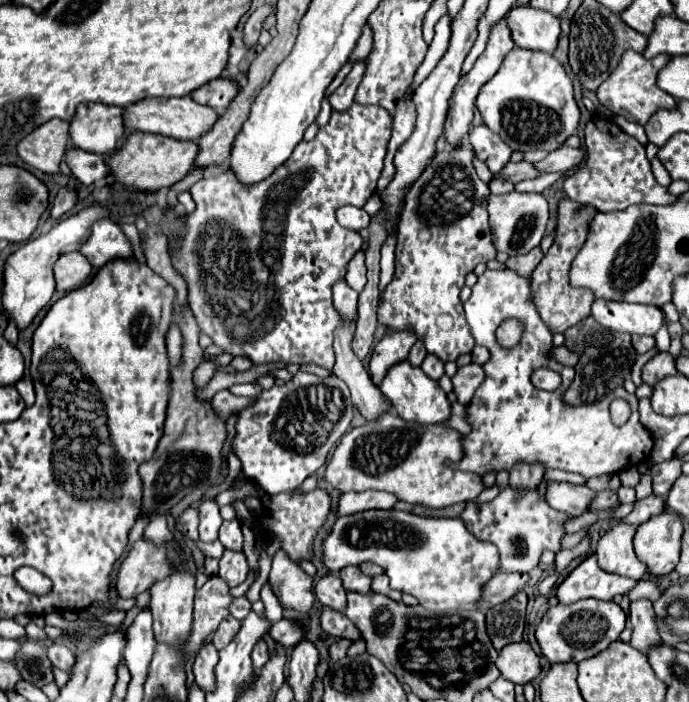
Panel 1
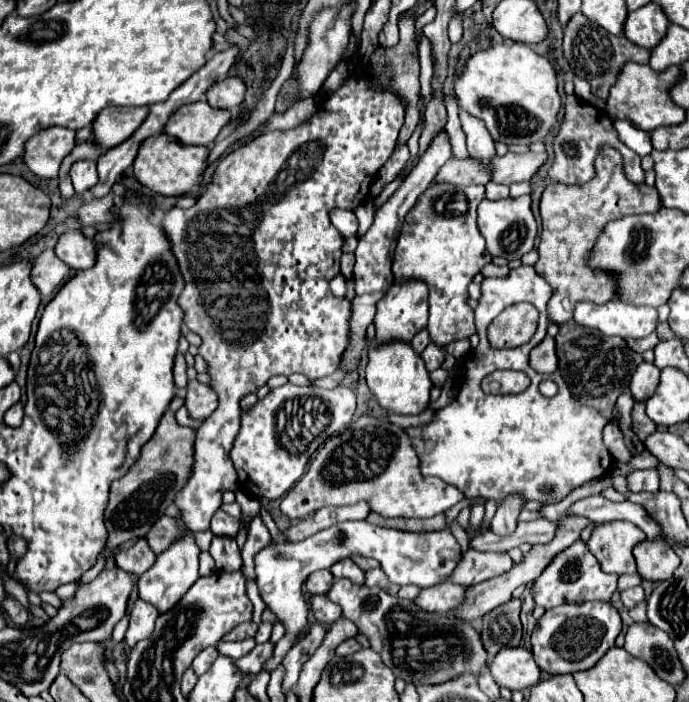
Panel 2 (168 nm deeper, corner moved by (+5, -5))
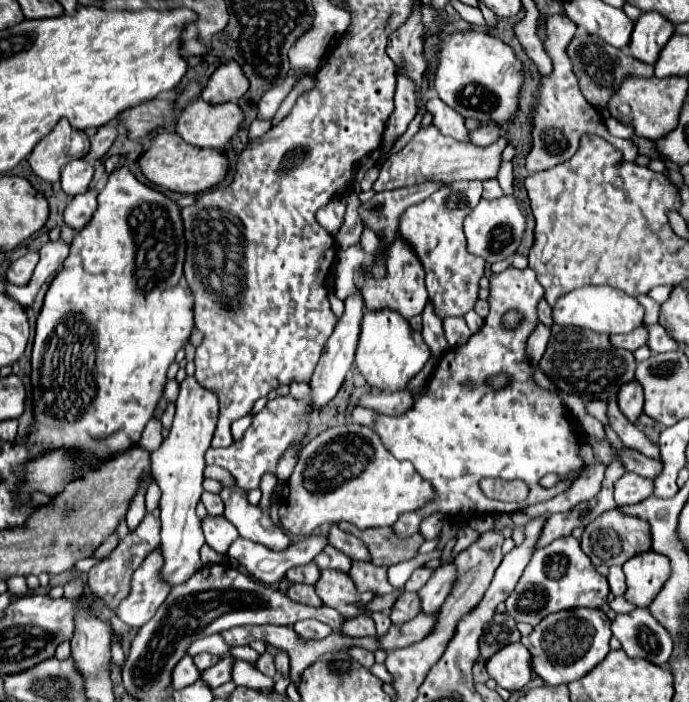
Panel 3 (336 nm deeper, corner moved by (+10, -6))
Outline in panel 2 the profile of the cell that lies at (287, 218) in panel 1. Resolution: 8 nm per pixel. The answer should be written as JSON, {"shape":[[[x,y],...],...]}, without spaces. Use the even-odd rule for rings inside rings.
{"shape":[[[353,74],[349,80],[345,80],[345,84],[337,92],[333,92],[327,100],[323,100],[323,104],[319,106],[317,114],[307,124],[303,124],[303,126],[299,126],[295,130],[287,130],[287,132],[283,132],[283,130],[265,132],[265,134],[253,138],[251,142],[247,142],[245,146],[233,150],[231,154],[227,154],[219,162],[219,166],[217,166],[211,182],[207,184],[205,192],[197,198],[195,206],[187,208],[187,210],[179,210],[175,206],[175,208],[171,208],[163,216],[161,226],[163,226],[163,232],[165,232],[167,240],[169,240],[169,244],[171,244],[171,252],[177,258],[177,264],[179,264],[179,270],[181,270],[181,278],[185,282],[185,288],[183,288],[177,304],[185,312],[185,318],[183,318],[185,326],[191,332],[197,332],[203,338],[203,344],[199,346],[199,354],[209,362],[211,386],[215,388],[215,392],[219,396],[219,408],[197,430],[195,468],[193,468],[191,480],[185,484],[185,488],[179,492],[179,496],[175,496],[175,504],[183,512],[183,520],[189,526],[191,532],[205,532],[205,530],[209,530],[209,522],[211,522],[213,514],[223,504],[221,502],[223,492],[225,490],[237,490],[237,472],[235,472],[235,468],[231,464],[229,450],[231,450],[231,444],[233,444],[233,440],[235,440],[235,436],[239,432],[239,416],[241,416],[239,400],[245,394],[255,392],[259,386],[263,386],[275,374],[289,376],[293,372],[299,372],[299,374],[305,374],[311,380],[317,380],[317,378],[323,378],[323,376],[333,374],[337,370],[339,356],[347,348],[347,340],[349,340],[349,334],[351,334],[349,320],[351,320],[353,308],[351,308],[349,300],[339,300],[329,290],[331,278],[335,278],[339,274],[339,258],[341,258],[341,246],[343,246],[343,236],[331,226],[329,212],[335,208],[354,211],[363,202],[363,198],[369,192],[373,176],[387,162],[387,156],[391,156],[391,152],[393,152],[393,148],[397,144],[397,136],[399,136],[401,126],[403,126],[403,116],[405,116],[405,112],[403,112],[403,108],[399,108],[399,100],[395,100],[395,96],[383,96],[383,92],[371,92],[371,88],[367,88],[367,78],[361,76],[361,74]],[[205,270],[215,270],[221,276],[221,282],[205,282]]]}

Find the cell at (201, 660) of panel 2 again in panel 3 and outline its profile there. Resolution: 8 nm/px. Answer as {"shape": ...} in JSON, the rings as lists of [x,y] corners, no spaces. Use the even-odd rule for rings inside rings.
{"shape":[[[207,652],[198,653],[198,655],[194,657],[194,665],[196,665],[198,669],[208,669],[210,665],[218,663],[220,659],[221,659],[220,657],[215,655],[210,655],[210,653]]]}

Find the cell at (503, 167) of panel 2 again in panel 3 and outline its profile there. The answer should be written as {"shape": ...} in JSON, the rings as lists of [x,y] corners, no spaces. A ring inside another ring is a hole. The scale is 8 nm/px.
{"shape":[[[432,125],[426,129],[420,129],[404,149],[398,153],[390,155],[386,163],[380,169],[378,179],[372,185],[372,191],[390,191],[390,189],[400,189],[400,187],[410,187],[410,185],[420,185],[426,181],[438,181],[438,183],[450,183],[450,181],[464,181],[464,179],[494,179],[500,163],[502,163],[502,149],[506,147],[504,139],[498,139],[496,143],[488,147],[476,147],[468,141],[456,141],[454,137],[438,133]]]}

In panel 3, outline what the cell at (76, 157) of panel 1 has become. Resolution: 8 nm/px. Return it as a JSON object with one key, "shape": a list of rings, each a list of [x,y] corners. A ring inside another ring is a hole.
{"shape":[[[76,159],[76,161],[70,161],[68,165],[64,165],[60,185],[62,185],[64,193],[74,197],[74,195],[88,191],[92,175],[94,175],[94,167],[86,159]]]}

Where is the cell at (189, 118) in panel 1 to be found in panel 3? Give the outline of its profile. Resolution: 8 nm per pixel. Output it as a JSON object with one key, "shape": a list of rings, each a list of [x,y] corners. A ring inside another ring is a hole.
{"shape":[[[194,99],[182,109],[174,131],[192,145],[218,149],[238,133],[242,121],[244,115],[238,103],[210,105],[204,99]]]}

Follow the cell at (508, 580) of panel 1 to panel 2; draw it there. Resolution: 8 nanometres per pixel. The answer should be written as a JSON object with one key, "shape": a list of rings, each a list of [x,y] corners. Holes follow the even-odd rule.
{"shape":[[[455,582],[441,584],[439,588],[427,588],[427,590],[421,590],[421,594],[415,598],[415,604],[423,610],[445,614],[463,604],[467,588],[469,586],[455,584]]]}

